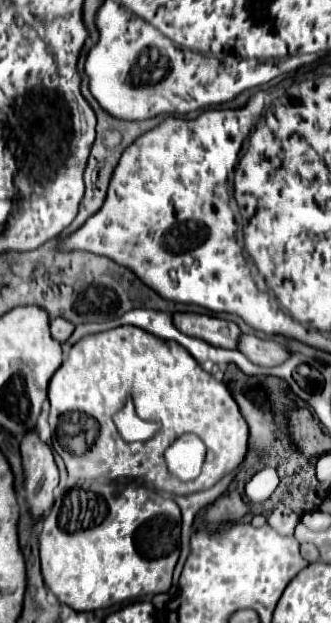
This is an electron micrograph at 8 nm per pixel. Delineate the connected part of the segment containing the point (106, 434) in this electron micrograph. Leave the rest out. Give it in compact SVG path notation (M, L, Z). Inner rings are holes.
M124 325L82 337L50 379L48 399L48 421L54 429L52 447L64 459L72 477L142 477L144 481L152 481L162 491L190 495L216 485L216 481L232 473L246 455L248 425L228 387L206 373L194 357L188 357L186 349L176 345L176 341L152 337L138 327ZM128 395L134 399L138 417L148 417L152 421L156 417L156 421L162 423L160 437L156 437L156 441L126 445L116 433L112 413L124 407ZM88 419L98 423L98 435L90 449ZM184 433L196 433L208 449L202 475L190 483L180 483L170 477L162 457L166 447Z

